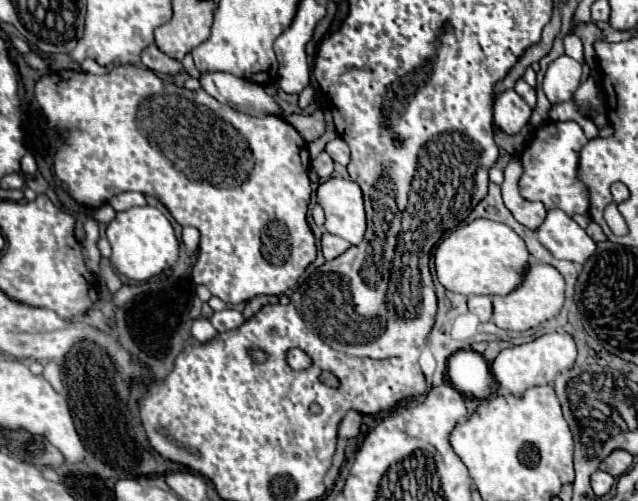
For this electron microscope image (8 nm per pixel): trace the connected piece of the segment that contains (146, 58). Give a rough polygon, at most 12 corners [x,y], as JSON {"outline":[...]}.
{"outline":[[157,45],[141,55],[145,67],[157,75],[179,75],[185,67],[167,57]]}

